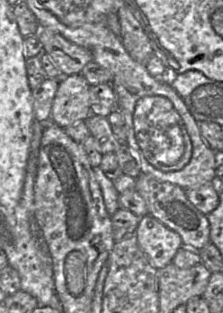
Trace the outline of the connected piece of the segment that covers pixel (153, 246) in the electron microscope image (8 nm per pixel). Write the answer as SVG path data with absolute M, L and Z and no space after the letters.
M149 214L140 217L135 234L139 247L156 269L170 264L177 251L183 246L177 232Z

